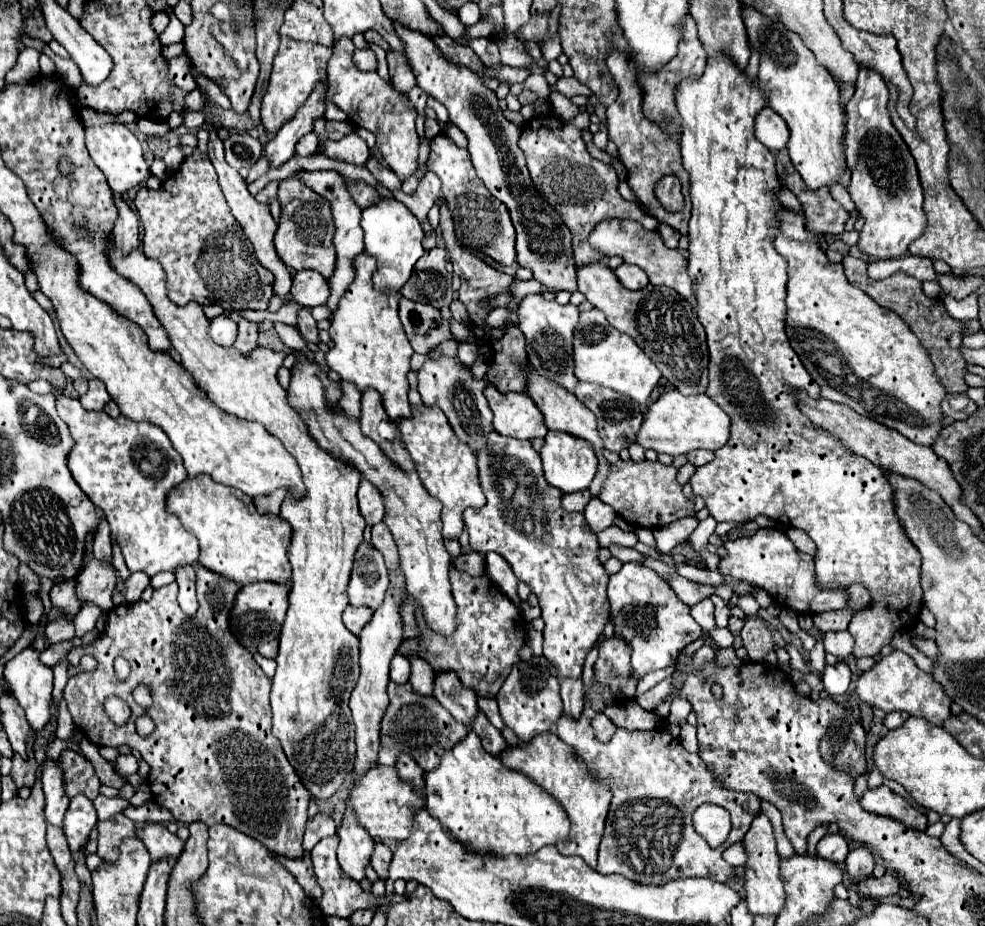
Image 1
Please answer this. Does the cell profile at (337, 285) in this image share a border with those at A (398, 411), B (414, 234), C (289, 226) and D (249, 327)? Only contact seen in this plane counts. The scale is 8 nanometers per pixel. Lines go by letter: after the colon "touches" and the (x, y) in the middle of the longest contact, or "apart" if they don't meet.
A: touches (350, 281)
B: touches (362, 229)
C: touches (331, 215)
D: apart

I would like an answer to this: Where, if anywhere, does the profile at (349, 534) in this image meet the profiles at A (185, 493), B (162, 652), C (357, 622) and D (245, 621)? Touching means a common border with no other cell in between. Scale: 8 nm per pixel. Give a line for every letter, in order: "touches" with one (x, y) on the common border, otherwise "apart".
A: touches (288, 547)
B: touches (281, 744)
C: touches (345, 625)
D: touches (286, 612)

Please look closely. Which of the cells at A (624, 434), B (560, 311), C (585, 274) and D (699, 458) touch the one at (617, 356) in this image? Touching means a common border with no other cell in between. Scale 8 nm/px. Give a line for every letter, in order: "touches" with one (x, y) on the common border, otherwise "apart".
A: touches (613, 389)
B: touches (572, 349)
C: touches (632, 338)
D: apart

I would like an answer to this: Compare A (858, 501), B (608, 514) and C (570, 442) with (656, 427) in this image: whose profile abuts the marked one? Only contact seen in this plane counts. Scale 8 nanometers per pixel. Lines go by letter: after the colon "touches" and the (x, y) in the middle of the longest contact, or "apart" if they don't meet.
A: touches (725, 413)
B: apart
C: apart

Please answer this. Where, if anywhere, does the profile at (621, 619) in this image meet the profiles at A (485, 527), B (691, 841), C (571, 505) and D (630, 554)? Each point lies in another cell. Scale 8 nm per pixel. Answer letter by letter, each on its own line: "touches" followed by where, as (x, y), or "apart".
A: touches (607, 597)
B: touches (631, 652)
C: apart
D: touches (633, 561)

